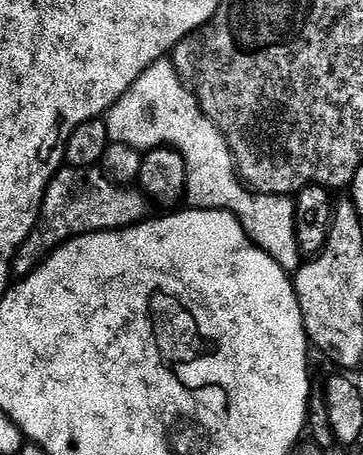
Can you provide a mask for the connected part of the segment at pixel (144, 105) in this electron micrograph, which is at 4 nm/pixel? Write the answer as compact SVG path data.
M160 60L151 65L130 90L126 90L105 115L107 130L118 141L131 145L140 152L170 148L182 156L187 165L187 188L189 202L192 207L201 210L228 210L251 237L252 242L273 256L277 264L288 272L295 272L301 265L299 246L301 250L301 230L295 227L295 206L290 197L281 194L261 194L248 188L235 165L235 156L231 152L231 145L226 136L212 124L205 112L199 106L194 89L185 81L184 75L175 70L175 63L171 60Z

